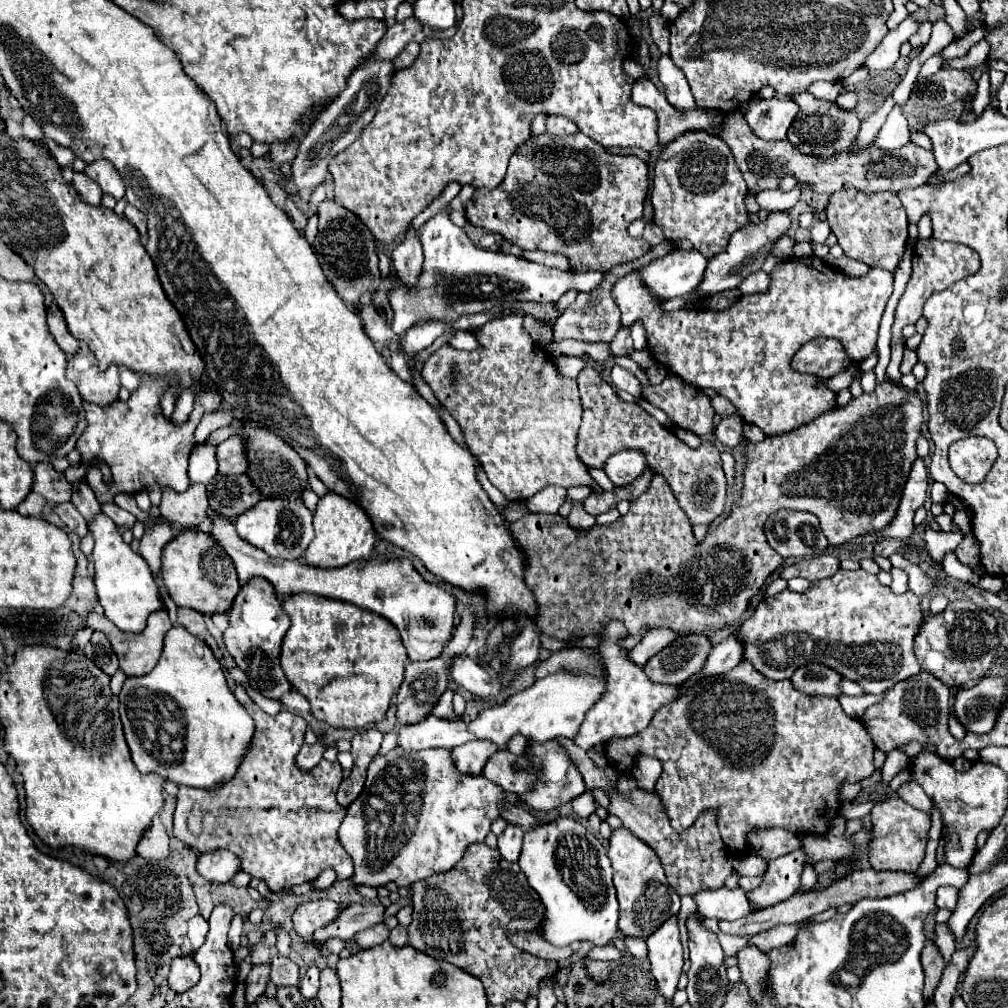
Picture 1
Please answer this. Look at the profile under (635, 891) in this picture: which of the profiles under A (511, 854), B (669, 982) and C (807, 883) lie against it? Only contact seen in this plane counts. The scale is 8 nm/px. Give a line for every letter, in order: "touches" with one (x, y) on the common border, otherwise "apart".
A: apart
B: touches (660, 926)
C: apart

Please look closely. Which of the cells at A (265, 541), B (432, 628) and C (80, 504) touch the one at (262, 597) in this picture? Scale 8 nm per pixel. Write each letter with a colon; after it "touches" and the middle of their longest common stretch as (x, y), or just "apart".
A: apart
B: touches (266, 580)
C: apart

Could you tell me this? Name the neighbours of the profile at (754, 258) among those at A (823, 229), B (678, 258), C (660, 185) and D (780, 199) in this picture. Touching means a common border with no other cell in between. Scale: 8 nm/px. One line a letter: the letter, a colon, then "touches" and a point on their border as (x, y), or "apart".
A: apart
B: touches (704, 274)
C: touches (729, 239)
D: touches (780, 210)

